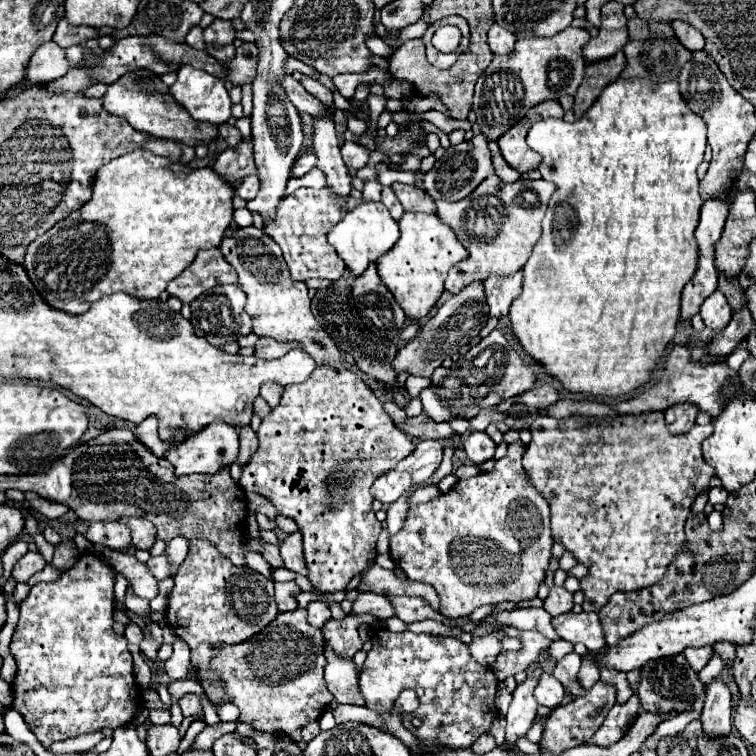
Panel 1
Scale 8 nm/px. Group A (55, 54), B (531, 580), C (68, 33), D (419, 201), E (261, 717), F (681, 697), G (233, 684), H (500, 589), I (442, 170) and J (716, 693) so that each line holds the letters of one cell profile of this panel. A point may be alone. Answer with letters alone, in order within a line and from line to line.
A
B H
C
D
E G
F
I
J

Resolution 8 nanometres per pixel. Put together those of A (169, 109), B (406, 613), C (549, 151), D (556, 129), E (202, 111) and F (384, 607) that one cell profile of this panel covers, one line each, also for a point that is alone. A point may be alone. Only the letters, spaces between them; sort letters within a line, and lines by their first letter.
A
B
C D
E
F

